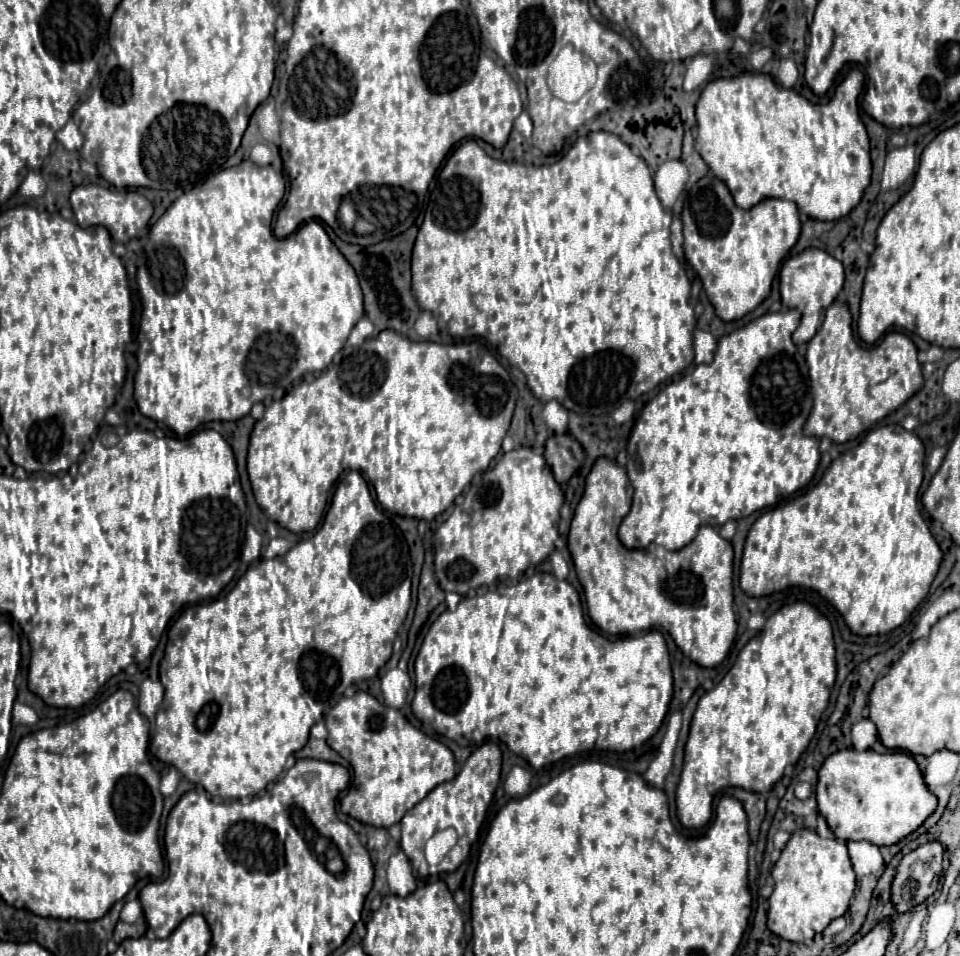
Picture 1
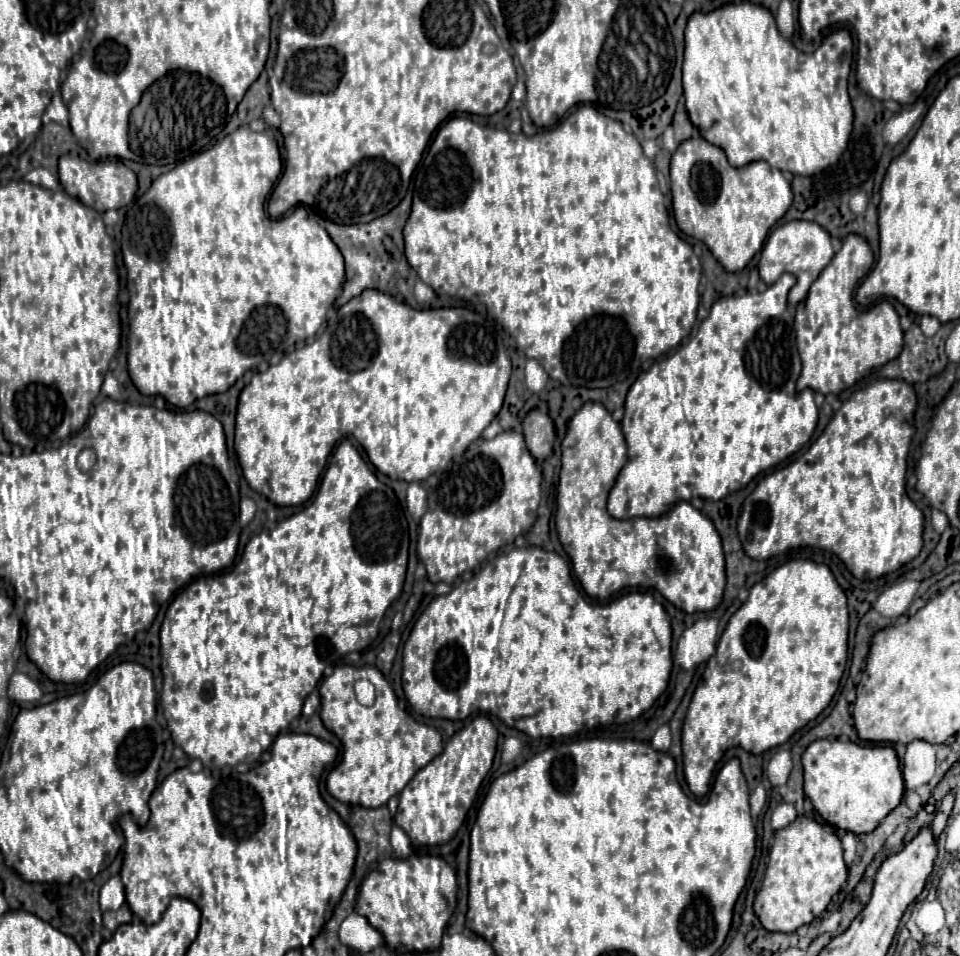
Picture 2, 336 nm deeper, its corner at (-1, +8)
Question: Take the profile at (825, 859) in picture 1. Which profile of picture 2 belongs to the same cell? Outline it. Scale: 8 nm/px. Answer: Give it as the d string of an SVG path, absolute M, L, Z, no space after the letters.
M798 815L788 827L778 829L774 833L774 845L770 849L770 859L768 859L768 867L766 867L766 873L762 879L762 887L754 899L754 913L758 915L764 929L792 933L800 925L808 925L816 917L822 915L822 911L828 907L832 895L836 895L842 889L842 885L846 883L846 877L848 877L848 869L842 859L840 839L834 833L828 833L814 819L810 819L806 815Z

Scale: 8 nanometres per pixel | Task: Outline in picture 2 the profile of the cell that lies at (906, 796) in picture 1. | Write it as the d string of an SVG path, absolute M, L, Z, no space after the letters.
M818 739L808 745L802 761L804 795L810 799L814 809L826 823L856 835L874 831L904 795L898 755L888 745L860 747L850 741Z

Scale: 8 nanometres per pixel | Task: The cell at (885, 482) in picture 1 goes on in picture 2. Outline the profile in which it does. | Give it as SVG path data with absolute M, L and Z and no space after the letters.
M878 379L878 381L870 383L870 385L854 391L842 403L842 407L834 413L834 417L830 419L830 423L826 425L826 429L822 431L822 435L808 447L808 451L804 451L798 459L790 461L788 465L784 465L784 467L780 467L780 469L764 475L758 481L756 489L744 499L742 513L738 517L738 537L742 541L744 551L752 559L770 559L774 555L786 553L786 551L796 549L796 547L822 547L822 549L834 551L846 563L846 567L852 571L852 575L858 577L858 579L878 579L884 573L892 573L898 567L902 567L904 563L908 563L910 559L914 559L920 553L920 549L922 549L922 523L924 523L922 511L910 501L910 497L906 495L906 489L904 489L906 455L908 455L908 447L910 447L910 441L912 441L912 433L914 433L914 427L908 421L910 421L914 409L916 409L914 389L912 389L910 383L906 383L902 379Z

